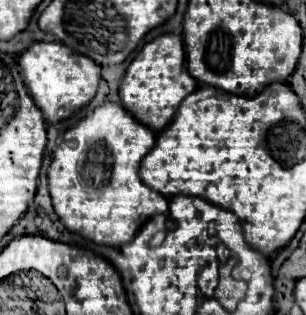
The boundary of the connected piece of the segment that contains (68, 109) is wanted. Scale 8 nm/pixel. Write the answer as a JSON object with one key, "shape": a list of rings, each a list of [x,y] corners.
{"shape":[[[34,42],[22,56],[20,68],[24,84],[32,100],[42,110],[48,122],[60,122],[84,108],[96,94],[100,82],[100,68],[88,56],[70,50],[62,42]]]}

